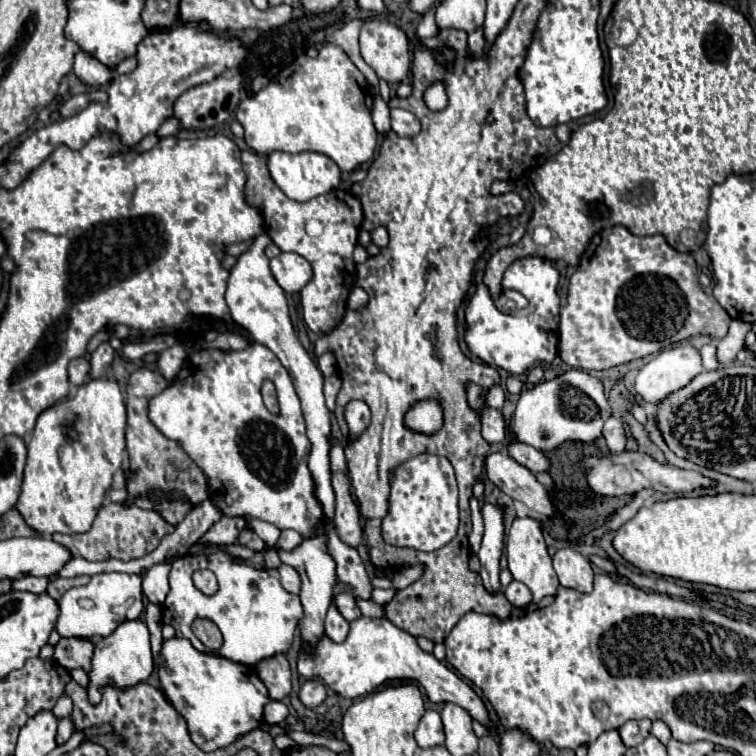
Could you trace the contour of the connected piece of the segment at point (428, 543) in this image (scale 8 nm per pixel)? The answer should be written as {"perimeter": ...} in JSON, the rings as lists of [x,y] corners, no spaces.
{"perimeter":[[[423,453],[403,461],[393,469],[389,489],[389,511],[381,519],[381,537],[385,543],[417,551],[435,551],[455,537],[459,525],[457,481],[447,457]]]}

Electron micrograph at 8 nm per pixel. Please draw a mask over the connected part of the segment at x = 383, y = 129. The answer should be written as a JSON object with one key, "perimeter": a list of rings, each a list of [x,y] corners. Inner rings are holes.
{"perimeter":[[[377,97],[375,105],[373,105],[373,123],[375,123],[377,133],[387,133],[391,129],[389,107],[387,107],[387,103],[381,97]]]}

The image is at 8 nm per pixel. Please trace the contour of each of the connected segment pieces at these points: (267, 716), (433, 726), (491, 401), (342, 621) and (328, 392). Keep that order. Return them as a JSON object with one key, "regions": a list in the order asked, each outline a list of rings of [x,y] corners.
{"regions":[[[[269,701],[267,705],[265,705],[265,711],[263,711],[263,719],[265,719],[265,723],[283,723],[283,719],[287,717],[287,707],[285,707],[285,703],[281,703],[281,701]]],[[[429,709],[423,715],[423,719],[421,719],[421,723],[419,723],[417,731],[415,731],[415,739],[417,739],[417,745],[421,749],[435,747],[435,745],[443,745],[445,743],[443,723],[441,723],[441,715],[437,711]]],[[[495,385],[493,389],[489,389],[487,393],[487,407],[491,409],[503,409],[503,401],[505,401],[505,395],[501,391],[499,385]]],[[[331,605],[329,611],[327,611],[327,617],[325,617],[325,633],[333,641],[337,641],[337,643],[341,643],[347,637],[347,633],[349,633],[349,621],[337,611],[335,605]]],[[[331,375],[325,379],[325,401],[331,411],[335,411],[335,399],[337,399],[339,387],[341,387],[341,379],[337,375]]]]}

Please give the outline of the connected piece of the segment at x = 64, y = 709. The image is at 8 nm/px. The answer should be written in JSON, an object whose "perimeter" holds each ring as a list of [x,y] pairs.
{"perimeter":[[[61,695],[61,697],[57,699],[55,707],[53,707],[55,717],[57,717],[57,719],[61,719],[61,717],[69,717],[71,711],[73,711],[73,703],[71,703],[71,699],[69,699],[67,695]]]}

